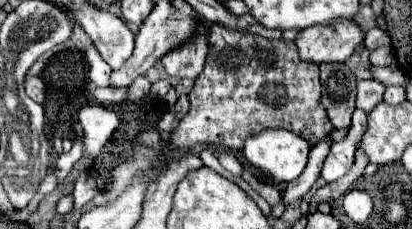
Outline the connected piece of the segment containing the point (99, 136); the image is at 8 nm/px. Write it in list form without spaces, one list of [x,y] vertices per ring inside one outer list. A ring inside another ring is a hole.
[[[96,104],[90,105],[92,112],[80,112],[80,124],[84,128],[84,156],[96,158],[104,142],[118,128],[120,120],[114,111]]]

